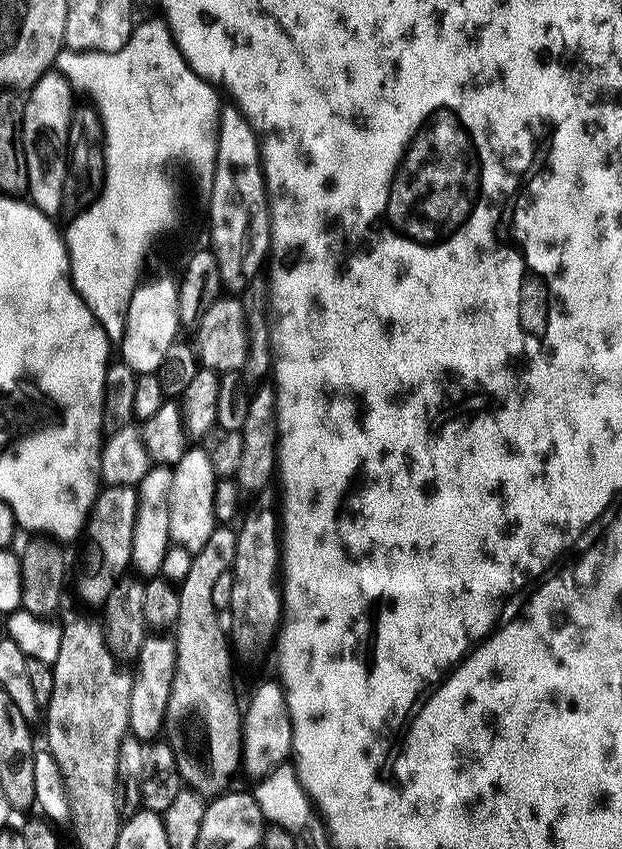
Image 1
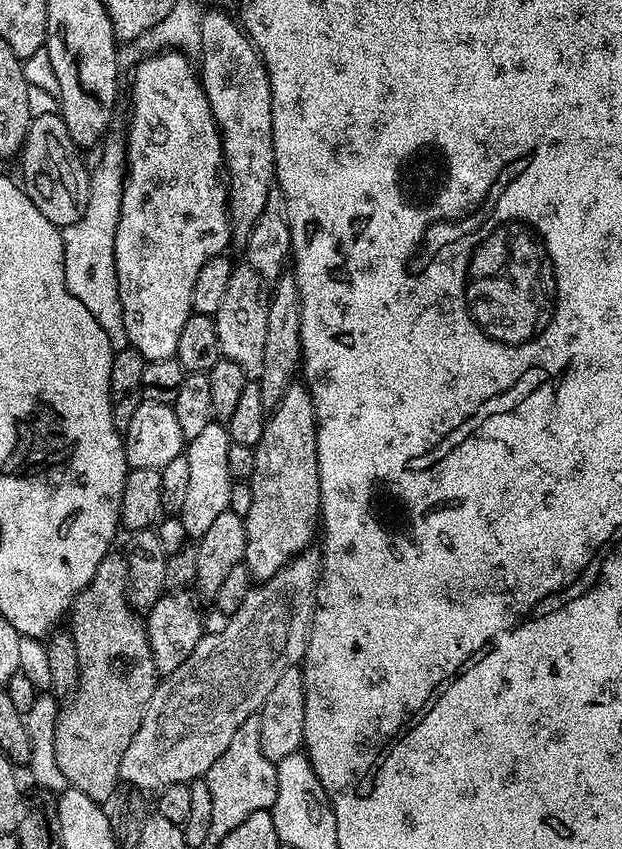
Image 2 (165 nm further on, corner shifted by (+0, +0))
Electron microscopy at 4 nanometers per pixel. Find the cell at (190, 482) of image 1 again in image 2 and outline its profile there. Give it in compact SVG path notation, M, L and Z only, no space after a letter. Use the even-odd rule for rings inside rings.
M213 422L202 429L195 443L200 447L200 461L192 464L190 486L184 493L178 505L178 515L182 526L186 526L189 538L199 538L206 534L207 528L214 523L218 514L229 511L232 500L234 481L228 469L228 445L230 437L223 423Z

